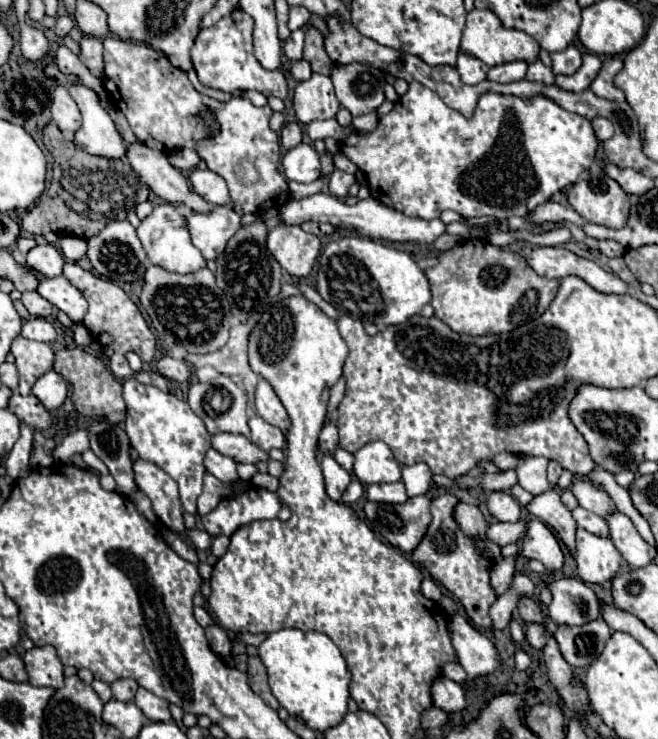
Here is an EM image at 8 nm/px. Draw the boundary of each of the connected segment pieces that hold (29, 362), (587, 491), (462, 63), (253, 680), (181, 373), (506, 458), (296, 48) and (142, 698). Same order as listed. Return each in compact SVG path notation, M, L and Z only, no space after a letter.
M24 336L14 338L10 352L16 358L16 368L20 374L20 394L28 396L34 382L52 368L54 352L50 344L28 340Z
M576 478L572 484L572 492L574 492L574 496L582 508L586 508L586 510L590 510L602 518L608 518L610 514L616 512L614 500L604 490L594 488L590 480Z
M460 52L458 62L456 62L456 70L460 72L460 78L464 84L478 84L486 78L490 68L484 62L480 62L478 58Z
M258 656L248 658L248 680L250 680L252 690L254 690L254 692L256 692L268 706L272 706L274 710L280 708L280 704L276 702L276 698L274 698L272 692L270 692L268 676L266 676L266 668L264 668L264 664L260 662Z
M162 356L158 360L158 372L162 376L166 376L168 380L178 382L178 384L188 384L190 378L192 378L192 372L186 366L186 362L184 360L176 360L172 356Z
M498 454L494 458L494 464L502 470L514 470L518 464L518 456L516 454Z
M296 30L284 42L284 54L288 60L300 60L302 50L304 50L304 30Z
M138 688L134 696L136 706L144 712L144 716L152 722L172 722L172 714L168 708L168 702L164 698L158 698L156 694L148 692L146 688Z

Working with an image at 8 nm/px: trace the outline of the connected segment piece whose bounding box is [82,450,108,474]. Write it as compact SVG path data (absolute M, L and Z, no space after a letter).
M86 450L86 452L82 454L82 460L86 462L86 466L100 470L100 474L108 474L108 468L104 466L104 462L102 462L102 460L92 452L92 450Z

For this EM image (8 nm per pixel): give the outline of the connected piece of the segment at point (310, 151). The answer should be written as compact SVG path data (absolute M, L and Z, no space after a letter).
M302 142L284 154L282 168L286 180L308 184L320 176L320 156L310 144Z

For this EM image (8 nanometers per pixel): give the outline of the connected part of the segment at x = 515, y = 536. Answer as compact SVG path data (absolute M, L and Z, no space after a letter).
M518 520L514 524L492 522L492 524L488 524L486 536L498 546L506 546L506 544L518 542L526 532L528 532L528 522L526 520Z

